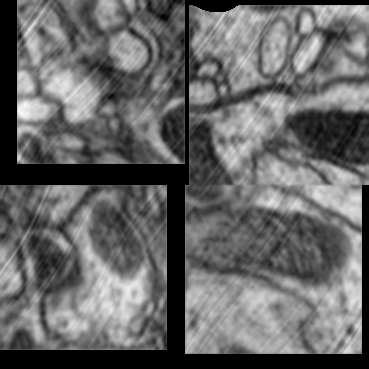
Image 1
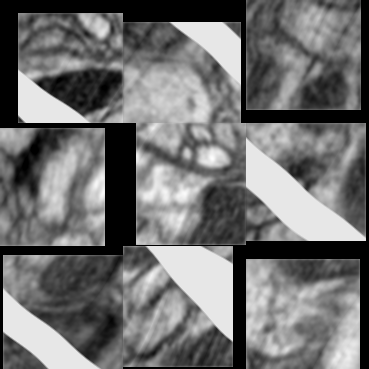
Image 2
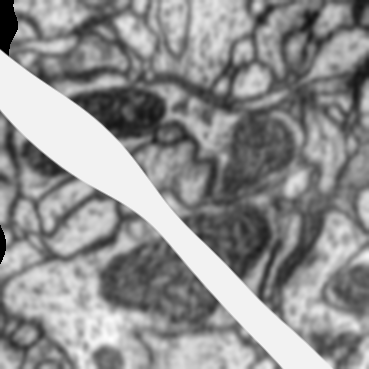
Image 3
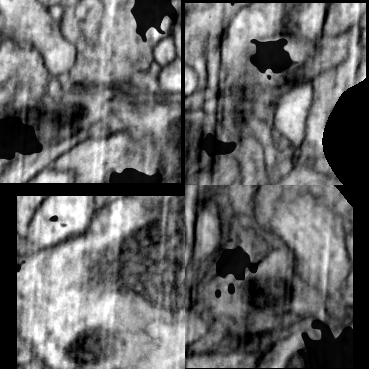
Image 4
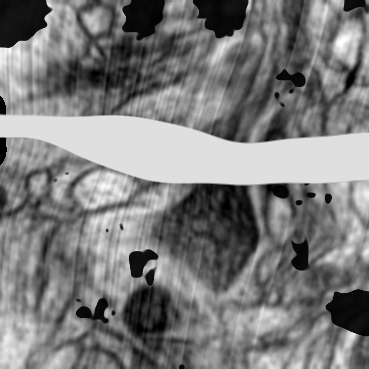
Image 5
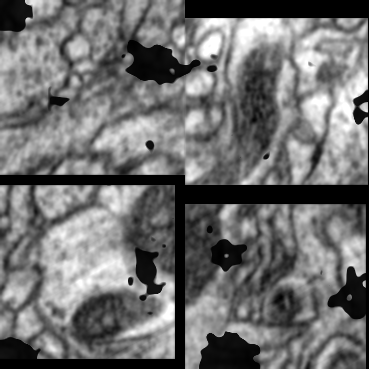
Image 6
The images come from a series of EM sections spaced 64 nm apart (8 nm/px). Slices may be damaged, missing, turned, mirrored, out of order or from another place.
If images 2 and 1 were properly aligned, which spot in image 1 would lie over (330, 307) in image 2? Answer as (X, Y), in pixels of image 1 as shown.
(285, 308)

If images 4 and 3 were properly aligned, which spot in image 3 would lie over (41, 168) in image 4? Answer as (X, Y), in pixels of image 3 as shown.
(87, 194)

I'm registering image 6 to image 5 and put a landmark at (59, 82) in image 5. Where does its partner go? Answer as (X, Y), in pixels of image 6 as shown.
(36, 115)

